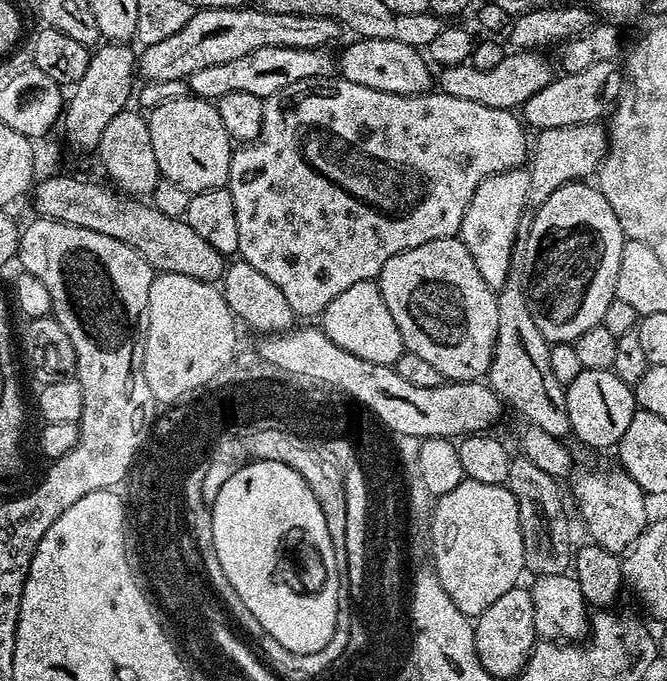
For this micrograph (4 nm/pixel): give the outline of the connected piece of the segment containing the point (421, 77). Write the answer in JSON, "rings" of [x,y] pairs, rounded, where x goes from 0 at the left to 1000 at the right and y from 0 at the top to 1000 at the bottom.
{"rings":[[[534,56],[528,62],[507,82],[507,106],[514,116],[537,126],[555,126],[555,132],[573,132],[604,141],[633,141],[649,128],[651,106],[642,101],[643,90],[631,72],[588,60],[585,56]]]}

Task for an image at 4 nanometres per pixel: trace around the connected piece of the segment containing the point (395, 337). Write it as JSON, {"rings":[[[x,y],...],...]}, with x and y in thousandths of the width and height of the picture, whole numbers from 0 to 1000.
{"rings":[[[564,411],[531,414],[525,426],[513,426],[513,432],[507,432],[507,438],[486,452],[483,480],[504,508],[525,514],[525,520],[537,526],[549,526],[549,532],[591,537],[609,515],[603,490],[591,473],[591,461],[585,461],[585,449],[579,449]]]}

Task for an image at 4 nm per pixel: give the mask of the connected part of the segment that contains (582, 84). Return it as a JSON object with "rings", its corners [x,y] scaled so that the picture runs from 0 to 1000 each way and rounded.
{"rings":[[[922,93],[891,94],[870,107],[850,107],[831,115],[807,138],[801,138],[801,144],[784,153],[784,181],[793,189],[814,191],[904,178],[912,151],[930,135],[930,112],[924,107],[924,98]]]}

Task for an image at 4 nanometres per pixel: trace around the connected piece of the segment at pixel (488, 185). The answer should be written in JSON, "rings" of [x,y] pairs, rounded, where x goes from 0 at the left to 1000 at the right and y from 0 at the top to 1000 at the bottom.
{"rings":[[[784,245],[768,247],[763,253],[748,253],[723,266],[696,311],[688,351],[696,354],[699,367],[705,367],[711,391],[717,391],[726,413],[741,426],[762,417],[768,372],[777,364],[774,345],[780,341],[780,322],[786,317],[786,304],[793,304],[796,286],[796,251]]]}

